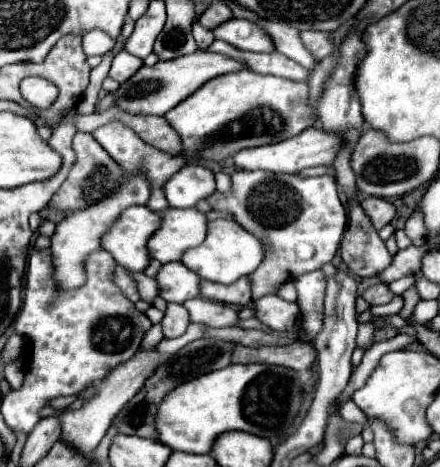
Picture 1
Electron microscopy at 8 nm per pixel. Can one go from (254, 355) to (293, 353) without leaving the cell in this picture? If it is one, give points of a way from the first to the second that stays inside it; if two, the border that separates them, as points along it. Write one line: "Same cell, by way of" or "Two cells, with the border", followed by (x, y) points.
Same cell, by way of (274, 356)

